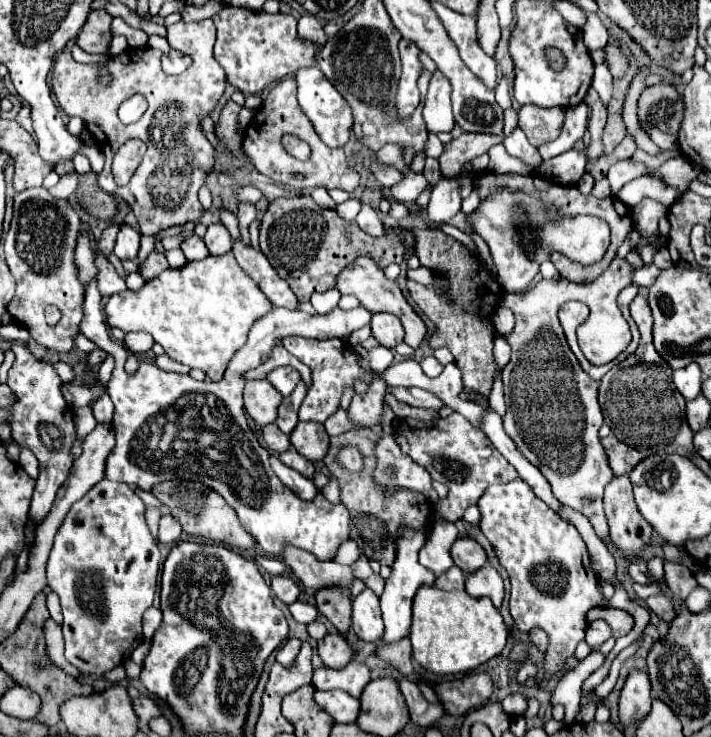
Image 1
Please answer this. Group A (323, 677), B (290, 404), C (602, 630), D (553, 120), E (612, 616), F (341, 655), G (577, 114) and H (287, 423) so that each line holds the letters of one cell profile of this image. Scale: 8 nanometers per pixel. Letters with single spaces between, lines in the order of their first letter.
A
B H
C
D
E
F
G

